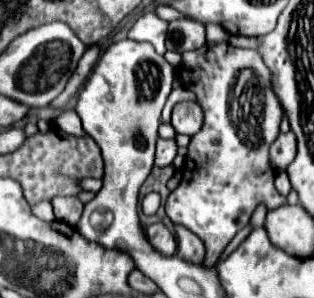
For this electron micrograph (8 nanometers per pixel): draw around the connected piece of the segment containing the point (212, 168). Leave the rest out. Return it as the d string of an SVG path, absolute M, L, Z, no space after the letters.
M205 42L197 50L183 52L181 66L175 68L175 72L183 88L191 90L201 104L205 112L205 126L189 142L189 152L181 170L181 182L169 194L165 210L173 224L185 226L203 240L207 248L205 266L213 266L233 236L249 224L249 218L259 204L265 204L269 210L285 204L285 198L273 184L275 170L269 168L269 146L279 136L279 126L285 112L277 94L273 92L271 70L265 66L257 50L237 48L227 42Z

